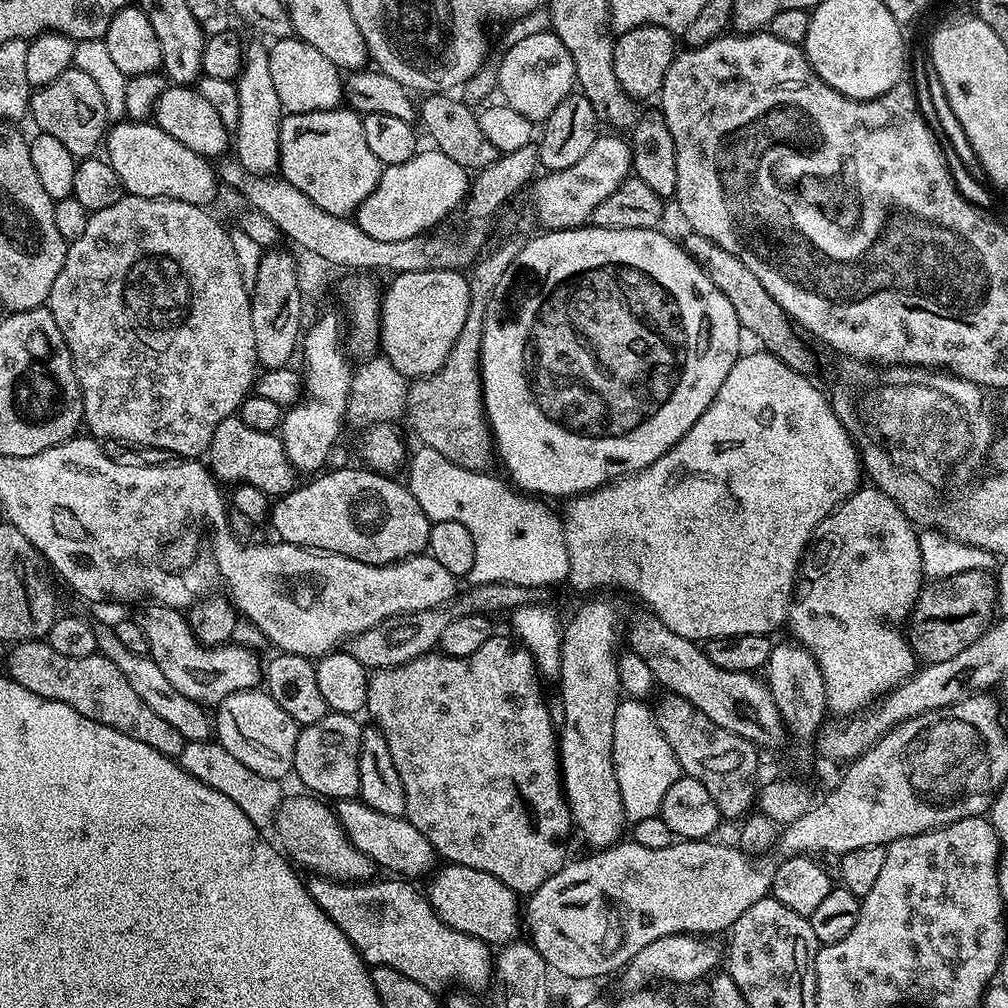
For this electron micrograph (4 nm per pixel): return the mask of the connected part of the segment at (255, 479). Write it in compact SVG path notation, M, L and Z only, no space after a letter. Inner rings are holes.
M239 415L222 418L222 422L218 422L218 430L214 430L214 438L206 453L206 464L217 481L225 485L249 484L257 487L265 497L268 495L268 498L285 496L298 484L298 473L292 467L292 459L282 446L279 435L276 432L254 430L246 426Z

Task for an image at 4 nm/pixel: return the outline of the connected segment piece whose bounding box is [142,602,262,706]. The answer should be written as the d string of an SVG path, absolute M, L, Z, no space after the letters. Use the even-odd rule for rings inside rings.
M155 602L147 605L142 623L148 655L158 662L158 670L166 674L170 686L186 694L194 702L205 706L218 706L230 694L255 689L262 680L262 660L248 648L237 642L220 644L217 648L208 648L194 634L188 625L188 617L181 609L167 608Z

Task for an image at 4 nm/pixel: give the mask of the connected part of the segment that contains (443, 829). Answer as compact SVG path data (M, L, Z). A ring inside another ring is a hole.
M494 634L494 635L493 635L493 636L491 636L491 638L490 638L490 639L489 639L489 640L487 640L487 641L486 641L486 642L482 642L482 646L481 646L481 648L479 648L479 650L474 650L474 654L470 654L470 655L469 655L469 656L445 656L445 655L443 655L443 654L441 654L441 653L440 653L440 652L439 652L439 651L436 651L436 650L433 650L433 651L431 651L431 652L429 652L429 653L428 653L428 655L426 655L426 656L419 656L419 657L418 657L418 658L414 658L414 659L413 659L413 660L411 660L411 661L410 661L410 662L406 662L406 663L405 663L405 664L403 664L403 665L402 665L402 666L394 666L394 667L393 667L393 668L378 668L378 669L375 669L375 671L373 671L373 672L372 672L372 673L371 673L371 675L369 675L369 677L368 677L368 702L367 702L367 705L366 705L366 712L367 712L367 715L369 715L369 714L370 714L370 715L372 715L372 720L371 720L371 723L372 723L372 724L373 724L373 725L375 725L375 727L377 727L377 728L379 728L379 730L380 730L380 733L382 733L382 734L383 734L383 735L384 735L384 737L385 737L385 738L386 738L386 746L390 746L390 758L394 758L394 767L395 767L395 768L396 768L396 769L398 769L398 778L402 778L402 790L403 790L403 791L404 791L404 793L405 793L405 794L406 794L406 806L405 806L405 807L404 807L404 816L405 816L405 817L406 817L406 818L407 818L407 819L408 819L408 821L410 821L410 823L411 823L411 824L413 824L413 825L414 825L414 826L418 826L418 830L422 830L422 834L426 834L426 842L430 842L430 846L431 846L431 847L432 847L432 849L434 849L434 850L435 850L435 851L436 851L436 855L437 855L437 857L439 857L439 859L440 859L440 860L441 860L441 861L444 861L444 862L447 862L447 863L449 863L449 864L461 864L461 865L462 865L462 866L470 866L470 867L471 867L471 868L473 868L473 869L474 869L474 870L486 870L486 874L494 874L494 878L498 878L498 882L506 882L506 886L510 886L510 890L514 890L514 891L515 891L515 892L517 892L517 894L527 894L527 893L529 893L529 892L532 892L532 891L533 891L533 890L535 890L535 888L537 888L537 887L538 887L538 886L542 886L542 882L546 882L546 878L550 878L550 877L551 877L551 876L553 876L553 875L554 875L554 874L558 874L558 870L559 870L559 869L560 869L560 868L563 868L563 867L564 867L564 865L565 865L565 863L566 863L566 855L565 855L565 856L564 856L564 843L566 843L566 842L567 842L567 840L568 840L568 831L569 831L569 832L570 832L570 833L571 833L571 832L572 832L572 831L573 831L573 828L574 828L574 825L573 825L573 822L572 822L572 815L571 815L571 814L570 814L570 810L569 810L569 809L568 809L568 799L566 799L566 798L565 798L565 797L564 797L564 785L563 785L563 783L562 783L562 777L561 777L561 774L560 774L560 753L559 753L559 751L558 751L558 732L557 732L557 729L556 729L556 728L555 728L555 727L554 727L554 720L553 720L553 724L552 724L552 716L551 716L551 714L550 714L550 713L548 713L548 708L547 708L547 706L546 706L546 705L544 705L544 700L543 700L543 698L542 698L542 697L540 697L540 684L539 684L539 683L540 683L540 684L541 684L541 681L540 681L540 680L539 680L539 679L538 679L538 669L537 669L537 667L536 667L536 661L535 661L535 660L533 660L533 658L532 658L532 656L531 656L531 655L530 655L530 654L529 654L529 653L528 653L528 649L527 649L527 648L525 648L525 647L524 647L524 645L523 645L523 644L521 644L521 643L519 643L519 642L517 642L517 641L516 641L516 640L515 640L515 639L513 639L513 637L512 637L512 636L511 636L511 635L508 635L508 634L505 634L505 636L500 636L500 634Z

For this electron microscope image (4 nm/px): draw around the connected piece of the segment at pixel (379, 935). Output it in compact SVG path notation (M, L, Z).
M316 876L307 881L308 893L318 906L350 938L365 964L393 968L414 978L426 990L440 994L447 984L476 990L494 976L494 952L478 938L462 934L434 914L427 895L404 878L341 882Z

